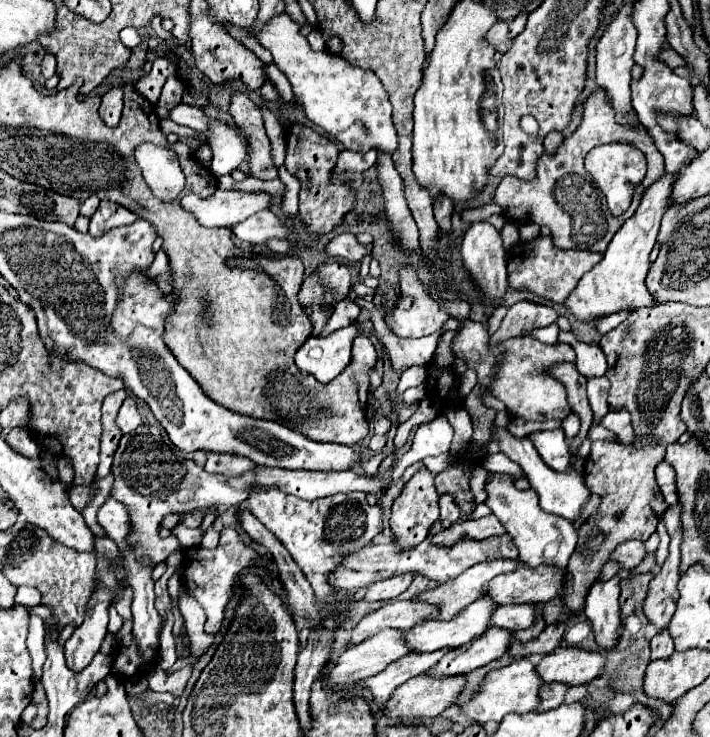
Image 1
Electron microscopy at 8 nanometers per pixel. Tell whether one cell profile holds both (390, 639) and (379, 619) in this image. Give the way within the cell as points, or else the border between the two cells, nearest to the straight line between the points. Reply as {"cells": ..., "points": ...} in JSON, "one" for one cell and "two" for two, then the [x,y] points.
{"cells":"two","points":[[350,646],[361,644],[366,638],[375,636],[378,632],[382,632],[385,629],[403,631]]}

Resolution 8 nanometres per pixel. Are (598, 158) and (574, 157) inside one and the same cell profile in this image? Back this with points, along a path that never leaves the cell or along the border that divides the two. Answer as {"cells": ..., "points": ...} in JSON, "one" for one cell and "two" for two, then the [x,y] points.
{"cells":"two","points":[[605,197],[592,178],[592,175],[585,169],[586,154],[596,146],[614,145],[615,143],[633,145],[637,149]]}

